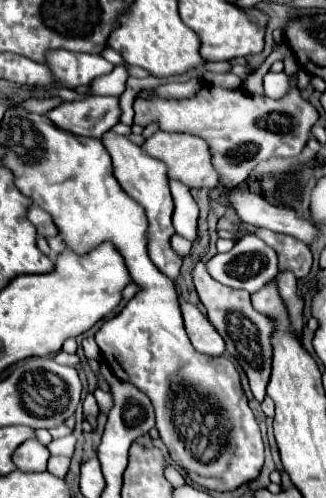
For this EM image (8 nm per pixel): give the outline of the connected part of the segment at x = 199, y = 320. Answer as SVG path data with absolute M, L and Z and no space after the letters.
M181 302L181 314L185 320L187 336L197 352L207 354L207 356L221 356L225 352L223 338L215 332L207 316L203 316L197 306L189 302Z

